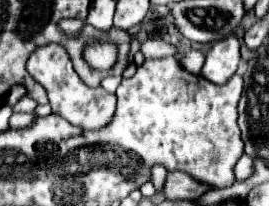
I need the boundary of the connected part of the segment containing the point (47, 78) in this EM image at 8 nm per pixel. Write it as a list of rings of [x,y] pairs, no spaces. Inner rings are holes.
[[[60,44],[40,46],[38,50],[34,50],[34,54],[30,54],[26,68],[32,74],[32,78],[46,88],[54,114],[64,116],[70,124],[80,126],[84,130],[100,130],[102,126],[110,124],[116,110],[116,96],[108,94],[104,88],[98,88],[98,90],[88,88],[74,72],[72,60],[66,54],[66,48],[62,48]]]

